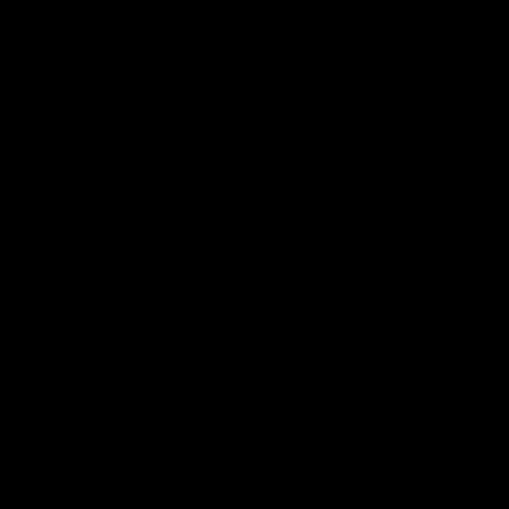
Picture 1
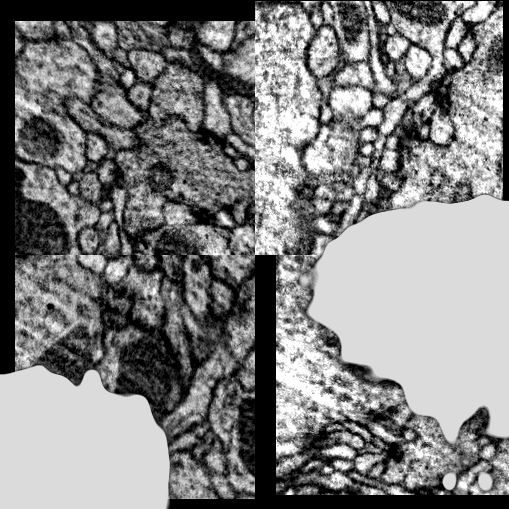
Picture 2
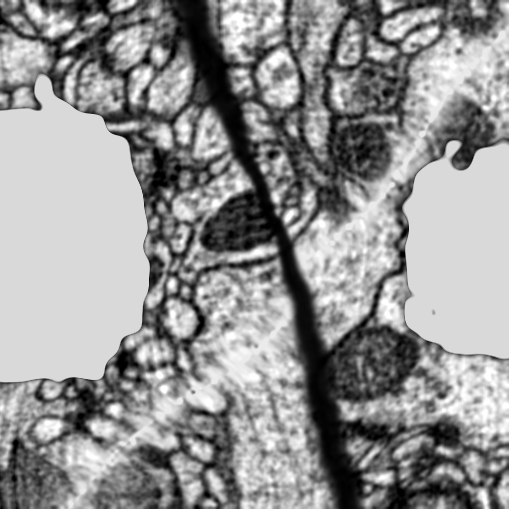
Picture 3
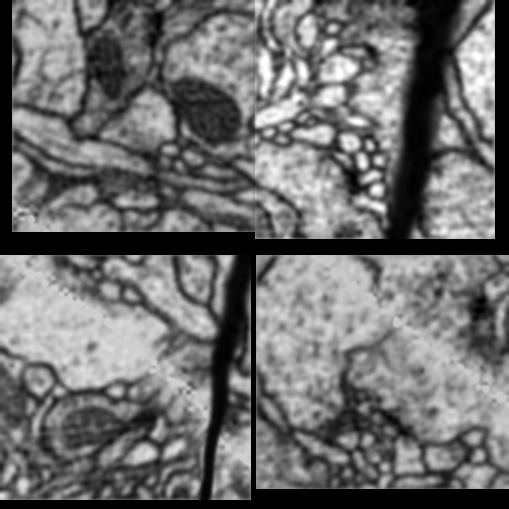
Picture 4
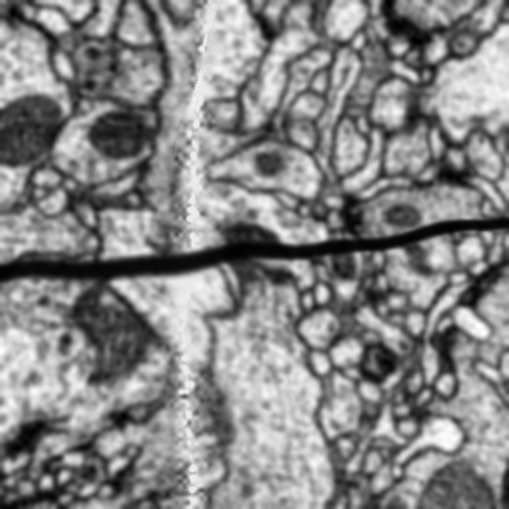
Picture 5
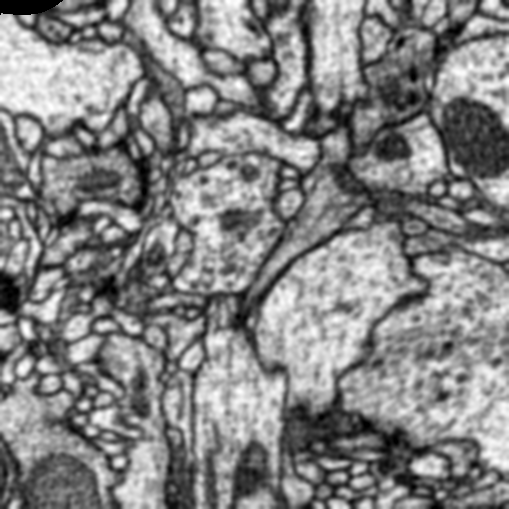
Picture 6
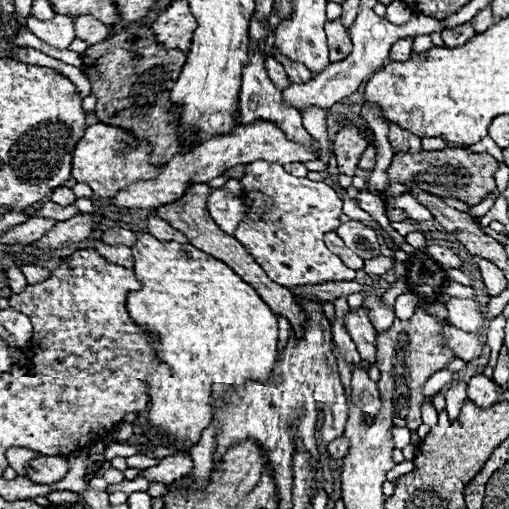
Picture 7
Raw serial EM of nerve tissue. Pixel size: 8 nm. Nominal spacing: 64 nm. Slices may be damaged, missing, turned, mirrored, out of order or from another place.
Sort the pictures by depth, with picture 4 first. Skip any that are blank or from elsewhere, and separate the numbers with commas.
4, 7, 6, 5, 3, 2

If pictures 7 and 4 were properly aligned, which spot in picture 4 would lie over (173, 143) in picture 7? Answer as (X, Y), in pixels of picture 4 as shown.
(75, 111)

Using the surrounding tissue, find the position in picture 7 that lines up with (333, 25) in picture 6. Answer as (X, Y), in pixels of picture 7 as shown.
(221, 3)

